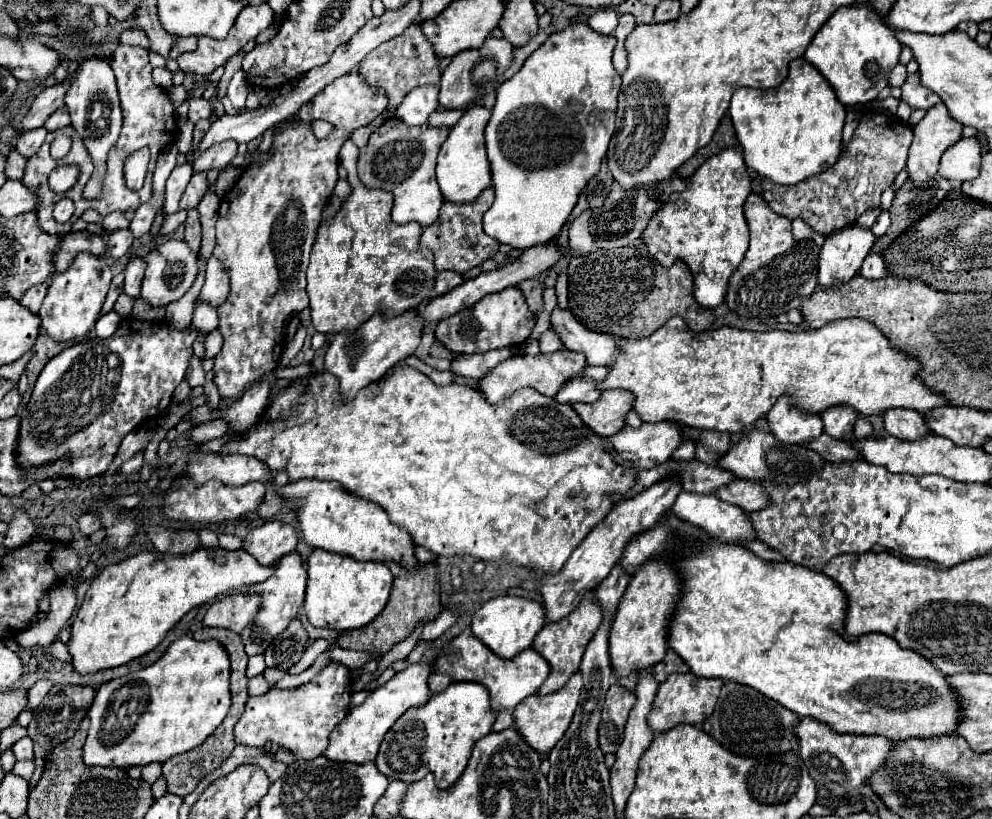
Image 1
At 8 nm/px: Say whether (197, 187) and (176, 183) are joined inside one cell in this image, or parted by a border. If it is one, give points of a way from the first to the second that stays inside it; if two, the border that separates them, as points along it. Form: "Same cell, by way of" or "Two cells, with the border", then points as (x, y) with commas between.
Two cells, with the border (180, 209), (181, 196), (194, 172)

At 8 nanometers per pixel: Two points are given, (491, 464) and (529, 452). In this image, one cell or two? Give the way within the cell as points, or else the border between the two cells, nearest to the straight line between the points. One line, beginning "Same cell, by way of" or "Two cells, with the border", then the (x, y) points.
Same cell, by way of (501, 468)

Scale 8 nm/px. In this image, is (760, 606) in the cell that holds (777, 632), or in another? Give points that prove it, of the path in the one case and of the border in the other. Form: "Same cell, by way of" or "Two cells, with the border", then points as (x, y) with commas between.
Same cell, by way of (772, 618)

